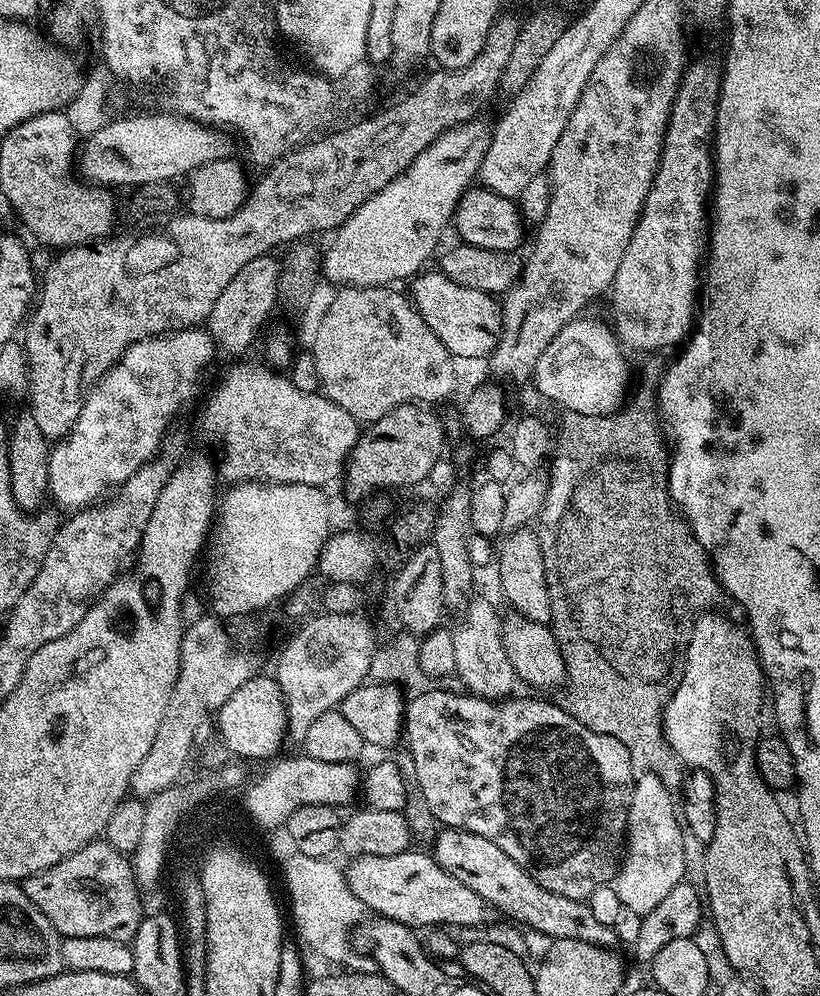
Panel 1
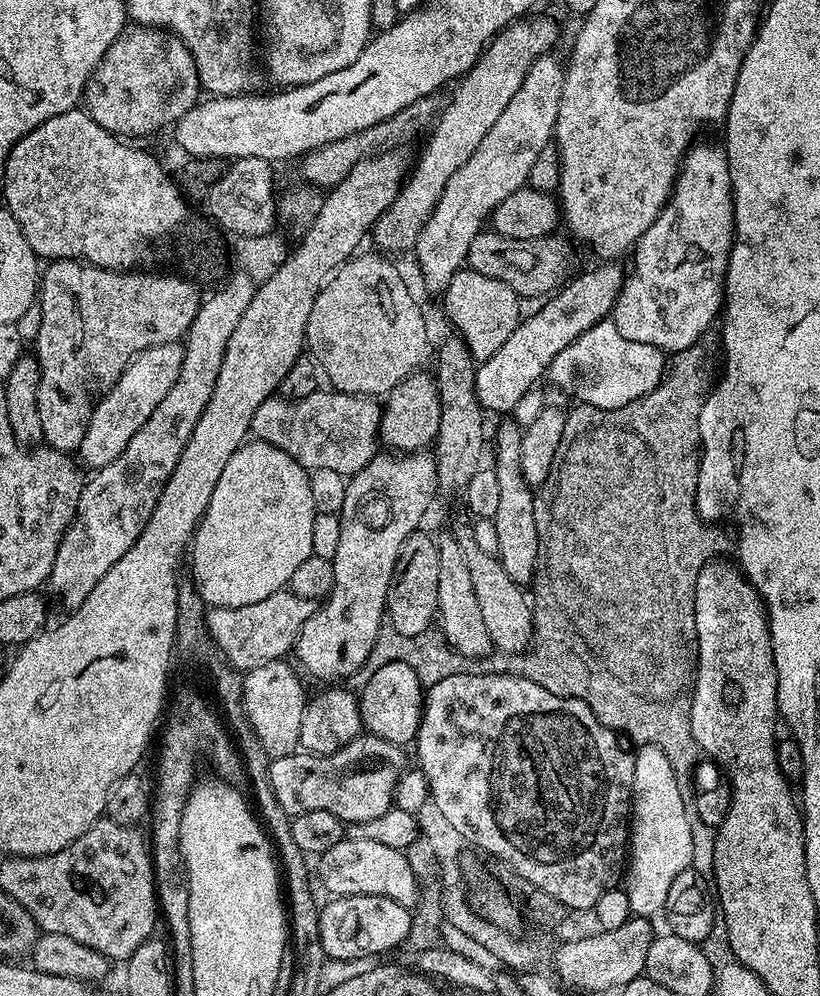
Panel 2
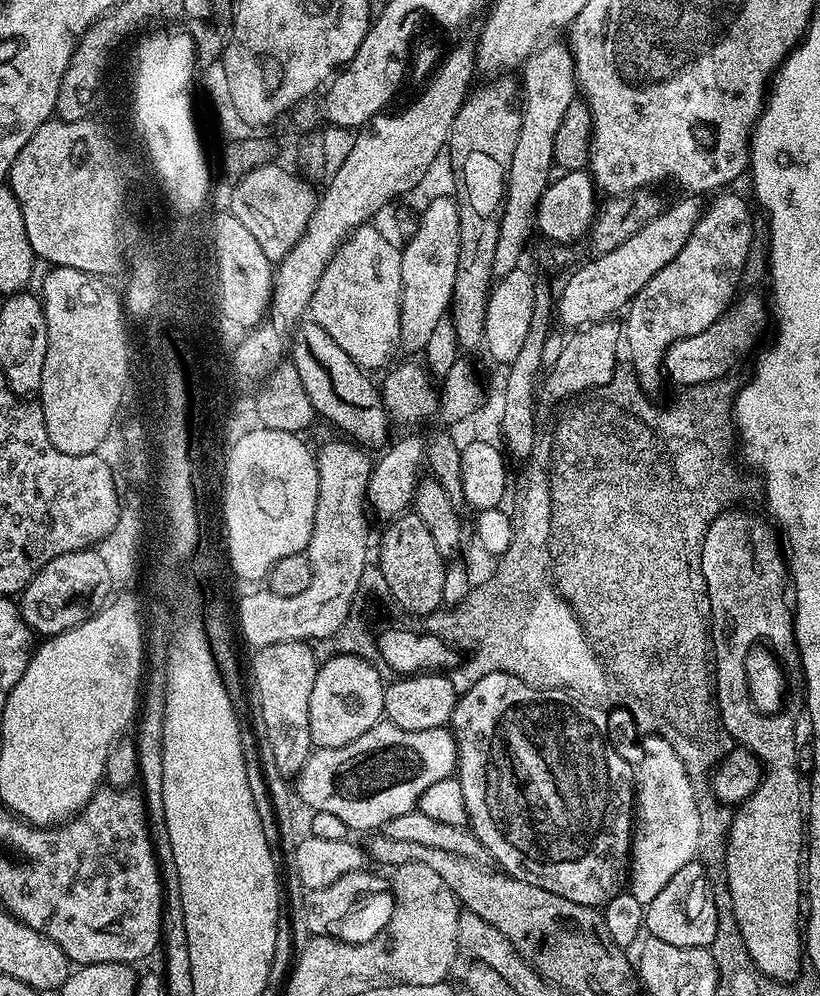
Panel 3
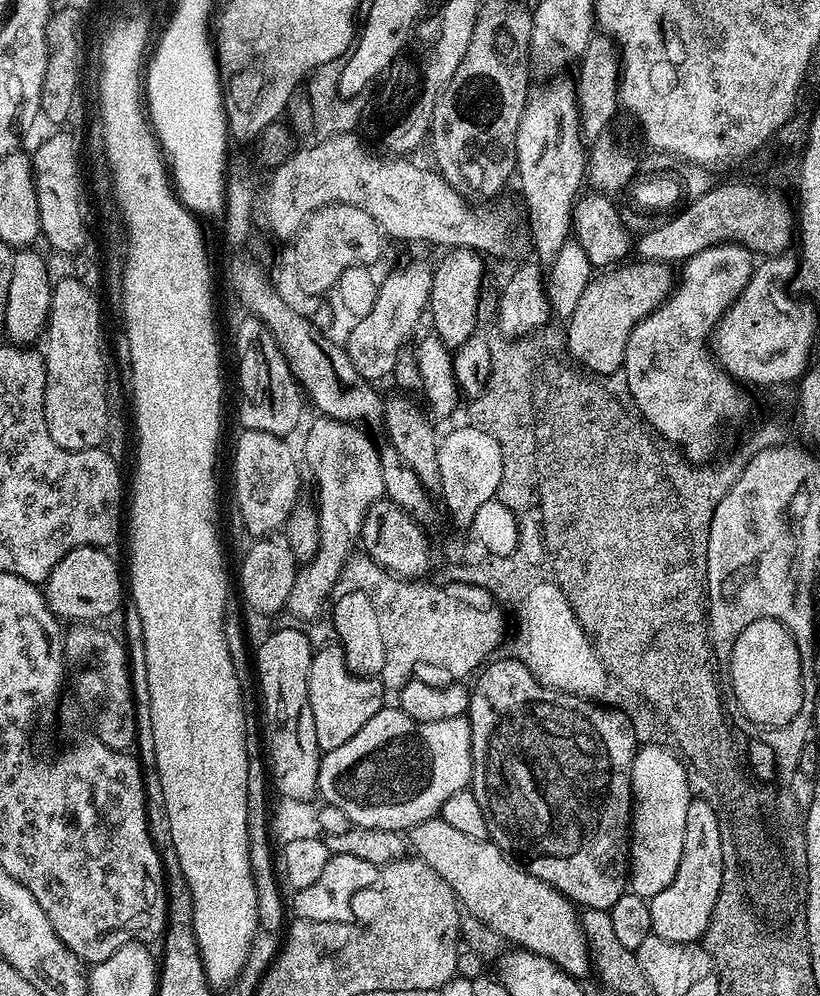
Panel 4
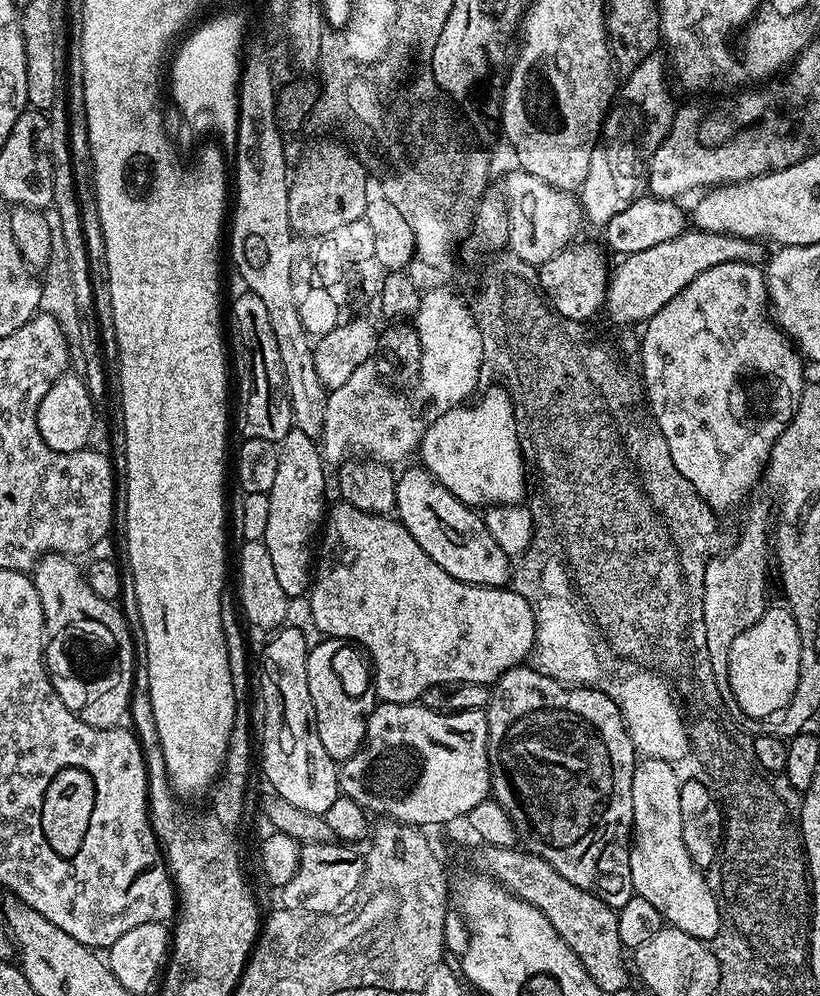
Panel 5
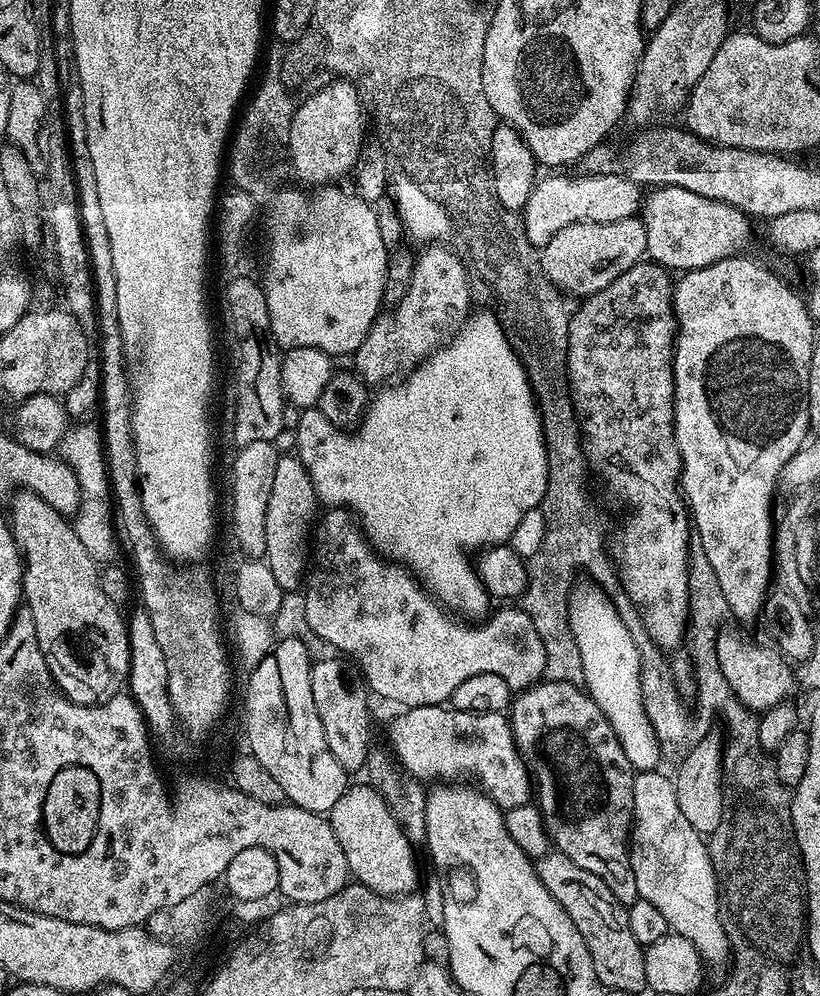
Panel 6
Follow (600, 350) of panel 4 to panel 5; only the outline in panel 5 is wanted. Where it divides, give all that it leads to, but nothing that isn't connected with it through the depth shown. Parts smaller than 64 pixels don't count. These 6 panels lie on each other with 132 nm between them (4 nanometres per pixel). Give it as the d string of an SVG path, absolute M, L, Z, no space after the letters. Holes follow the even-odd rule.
M685 230L678 238L670 242L658 242L658 246L650 246L650 250L638 250L627 253L620 265L611 269L608 278L608 293L604 299L603 311L616 324L643 325L670 298L674 298L698 274L706 274L710 266L718 266L726 262L742 262L743 264L763 265L766 260L765 245L758 240L747 240L730 234L714 234L699 230Z

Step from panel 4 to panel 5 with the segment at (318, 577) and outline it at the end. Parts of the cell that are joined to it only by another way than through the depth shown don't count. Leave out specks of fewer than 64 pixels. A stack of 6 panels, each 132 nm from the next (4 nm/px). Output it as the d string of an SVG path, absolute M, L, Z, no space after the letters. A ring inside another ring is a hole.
M372 362L358 366L354 370L354 374L351 374L342 386L329 391L327 393L328 401L322 405L324 414L323 459L329 465L339 466L356 453L359 453L361 457L368 458L368 448L372 448L372 453L376 452L376 455L371 459L378 462L380 457L384 456L384 459L379 463L396 466L399 460L406 459L411 452L413 455L419 449L420 439L424 436L420 424L416 424L416 420L412 420L412 415L417 412L418 408L416 404L411 404L406 397L396 396L396 392L395 387L390 386L388 381L380 378L380 373L376 371L376 365Z

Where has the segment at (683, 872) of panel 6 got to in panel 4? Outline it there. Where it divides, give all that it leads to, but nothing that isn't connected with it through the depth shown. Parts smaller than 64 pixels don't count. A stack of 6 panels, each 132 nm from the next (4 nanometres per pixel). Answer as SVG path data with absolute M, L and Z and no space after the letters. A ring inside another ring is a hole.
M644 744L632 759L632 822L630 825L630 888L645 898L658 895L674 878L682 858L686 810L694 798L688 789L689 769L663 744Z

